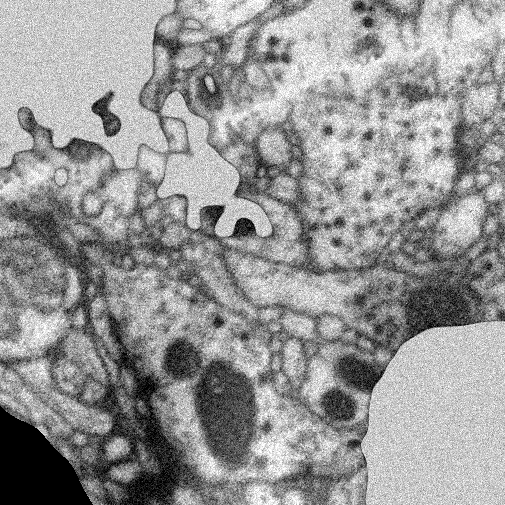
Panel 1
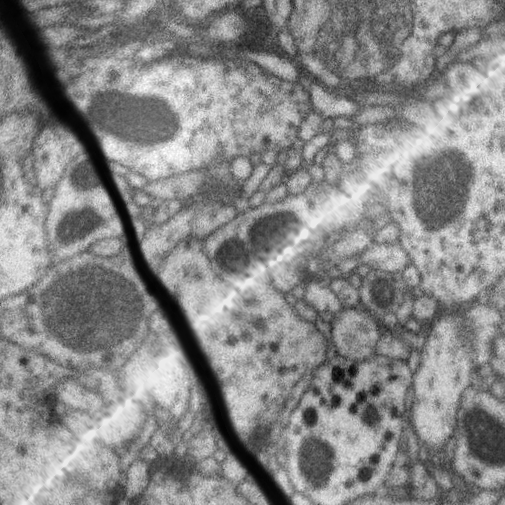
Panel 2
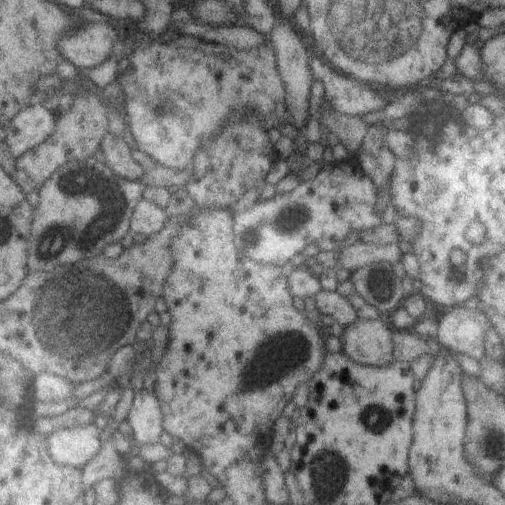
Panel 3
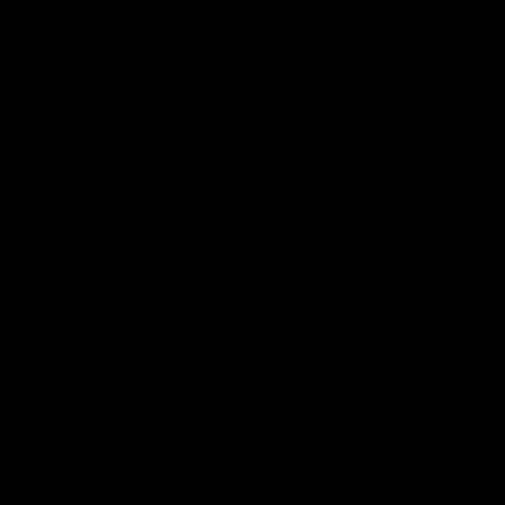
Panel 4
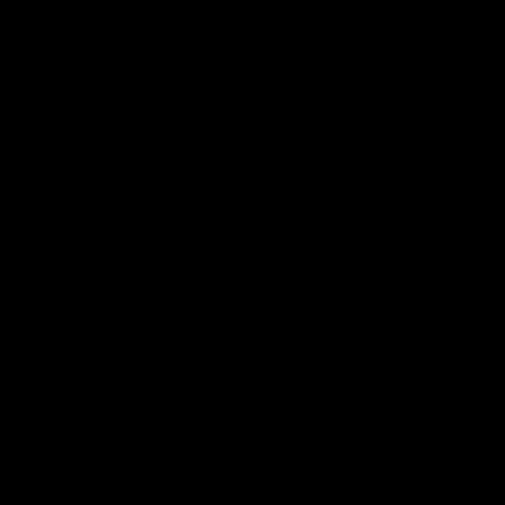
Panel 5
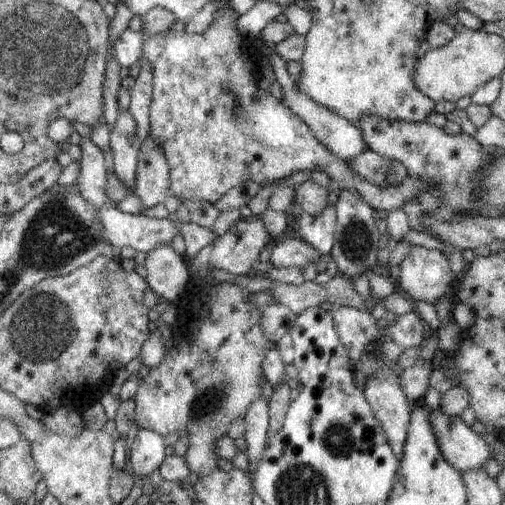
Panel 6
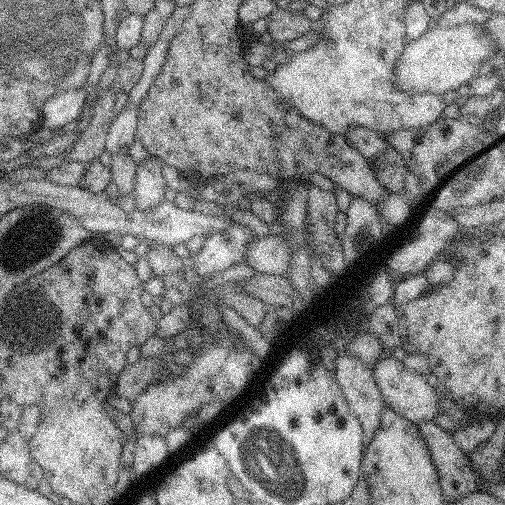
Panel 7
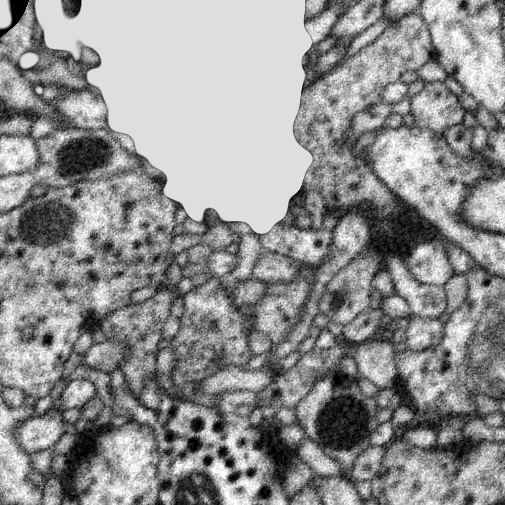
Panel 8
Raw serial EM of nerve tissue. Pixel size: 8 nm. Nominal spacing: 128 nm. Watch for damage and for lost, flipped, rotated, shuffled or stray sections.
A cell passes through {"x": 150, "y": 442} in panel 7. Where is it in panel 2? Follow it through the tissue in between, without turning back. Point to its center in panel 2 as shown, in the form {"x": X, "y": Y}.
{"x": 165, "y": 379}

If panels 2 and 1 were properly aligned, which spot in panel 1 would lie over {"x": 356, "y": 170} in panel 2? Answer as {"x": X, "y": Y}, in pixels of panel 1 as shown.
{"x": 132, "y": 198}

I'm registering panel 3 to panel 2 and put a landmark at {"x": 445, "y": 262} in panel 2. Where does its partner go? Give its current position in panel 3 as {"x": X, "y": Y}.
{"x": 448, "y": 262}

